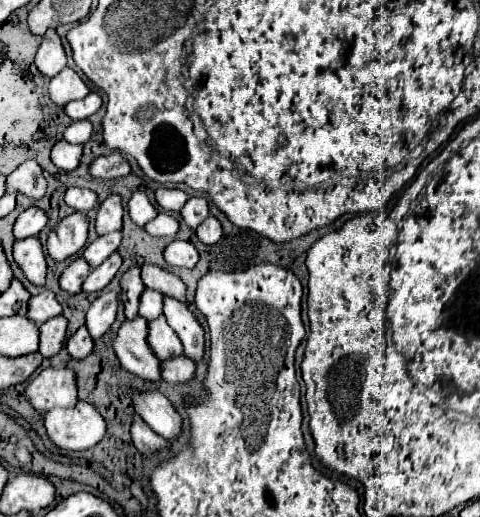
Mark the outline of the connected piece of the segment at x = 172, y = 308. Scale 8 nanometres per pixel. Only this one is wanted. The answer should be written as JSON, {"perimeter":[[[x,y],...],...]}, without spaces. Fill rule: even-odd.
{"perimeter":[[[171,296],[163,298],[163,314],[167,318],[167,324],[179,336],[179,340],[183,344],[183,354],[195,362],[201,360],[205,330],[197,322],[197,318],[187,310],[187,306],[181,300],[175,300]]]}

